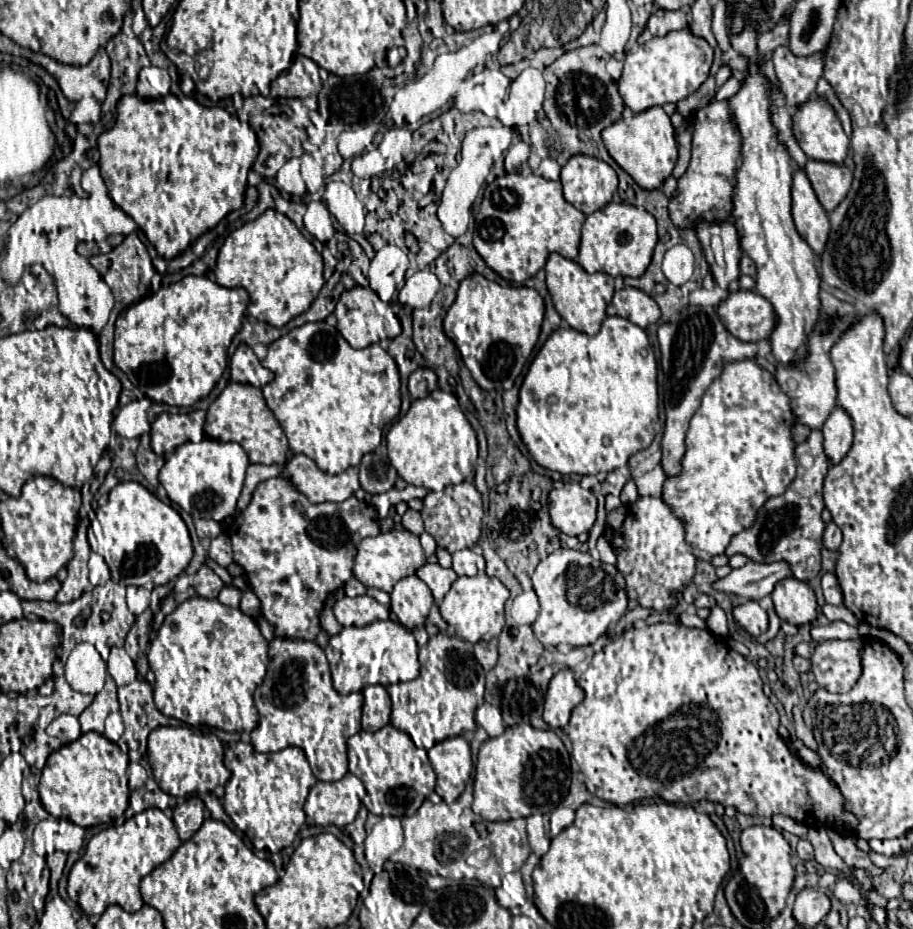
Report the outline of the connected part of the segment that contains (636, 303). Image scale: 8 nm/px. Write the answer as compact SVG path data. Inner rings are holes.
M625 287L621 291L615 291L613 301L607 307L607 315L625 317L631 323L639 325L641 329L645 329L659 321L661 311L659 311L659 305L649 295L645 295L639 289Z

